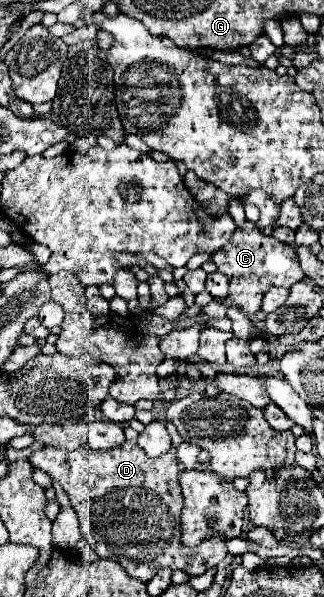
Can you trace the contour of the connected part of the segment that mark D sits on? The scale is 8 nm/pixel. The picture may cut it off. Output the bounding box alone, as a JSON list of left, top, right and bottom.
[28,441,226,581]

